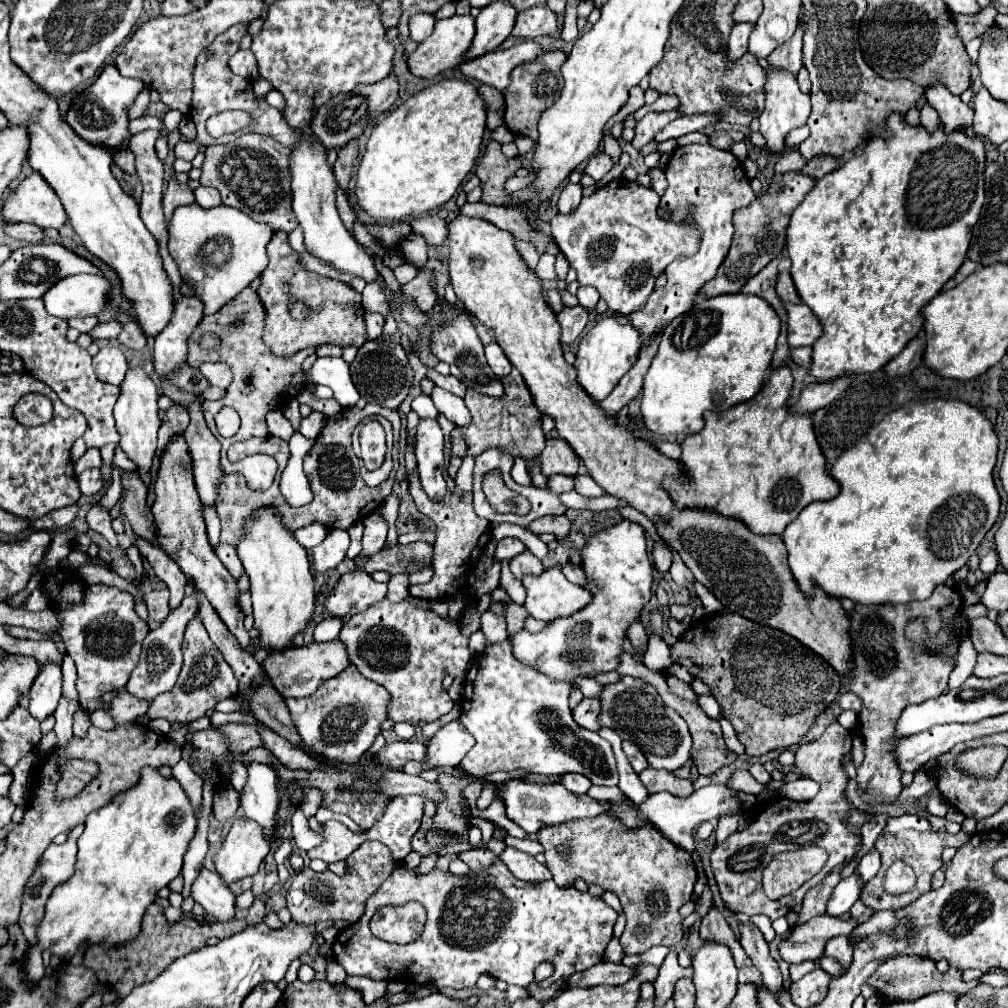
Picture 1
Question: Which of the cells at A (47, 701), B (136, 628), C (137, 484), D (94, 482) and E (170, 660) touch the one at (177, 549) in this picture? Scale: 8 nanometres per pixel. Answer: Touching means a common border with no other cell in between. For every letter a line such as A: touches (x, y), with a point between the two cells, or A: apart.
A: apart
B: apart
C: touches (154, 521)
D: apart
E: touches (201, 590)

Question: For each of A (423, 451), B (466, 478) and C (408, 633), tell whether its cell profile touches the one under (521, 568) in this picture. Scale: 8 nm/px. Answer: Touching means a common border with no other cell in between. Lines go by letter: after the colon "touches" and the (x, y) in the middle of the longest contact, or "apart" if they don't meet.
A: apart
B: apart
C: apart

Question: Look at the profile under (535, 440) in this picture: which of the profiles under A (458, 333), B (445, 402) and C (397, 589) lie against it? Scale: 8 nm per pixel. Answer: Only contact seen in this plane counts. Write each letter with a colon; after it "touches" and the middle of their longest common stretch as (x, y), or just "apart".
A: touches (488, 394)
B: touches (469, 412)
C: apart

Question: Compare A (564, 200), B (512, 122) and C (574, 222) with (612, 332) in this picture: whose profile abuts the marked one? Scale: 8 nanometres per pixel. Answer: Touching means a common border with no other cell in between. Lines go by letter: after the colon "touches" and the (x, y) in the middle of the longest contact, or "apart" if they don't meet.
A: apart
B: apart
C: touches (621, 314)

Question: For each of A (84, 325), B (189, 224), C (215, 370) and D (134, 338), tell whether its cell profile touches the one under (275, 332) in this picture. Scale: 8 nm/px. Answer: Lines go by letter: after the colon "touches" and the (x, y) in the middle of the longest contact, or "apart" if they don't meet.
A: apart
B: touches (267, 254)
C: apart
D: apart

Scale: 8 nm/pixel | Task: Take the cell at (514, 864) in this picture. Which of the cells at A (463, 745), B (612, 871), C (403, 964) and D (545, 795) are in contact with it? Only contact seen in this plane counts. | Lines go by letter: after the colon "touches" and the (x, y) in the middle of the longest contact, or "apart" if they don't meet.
A: apart
B: touches (549, 871)
C: touches (521, 879)
D: apart

